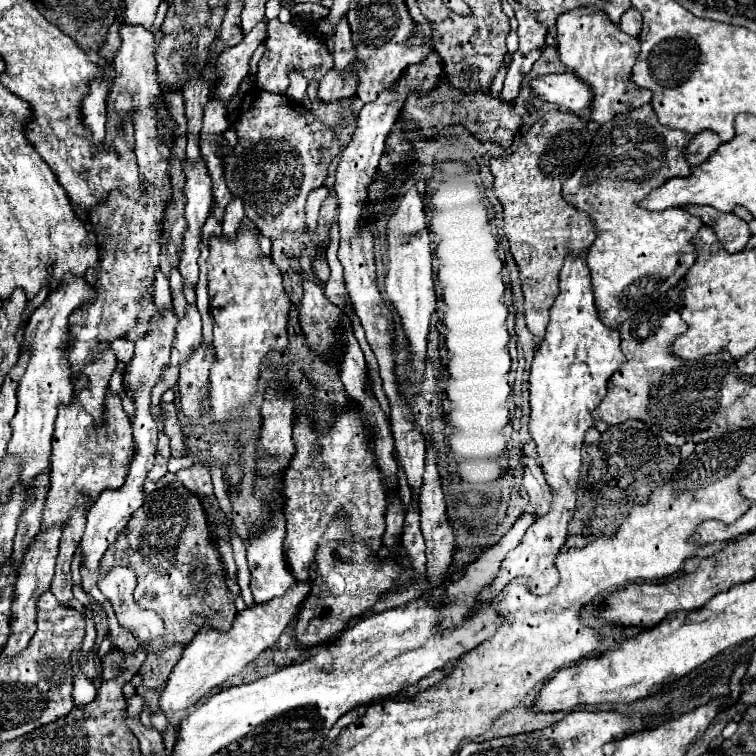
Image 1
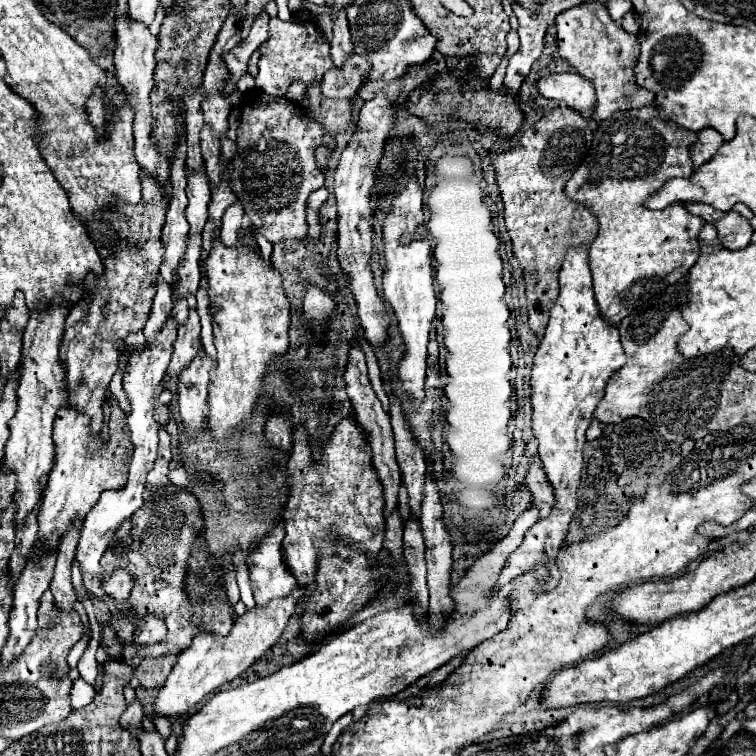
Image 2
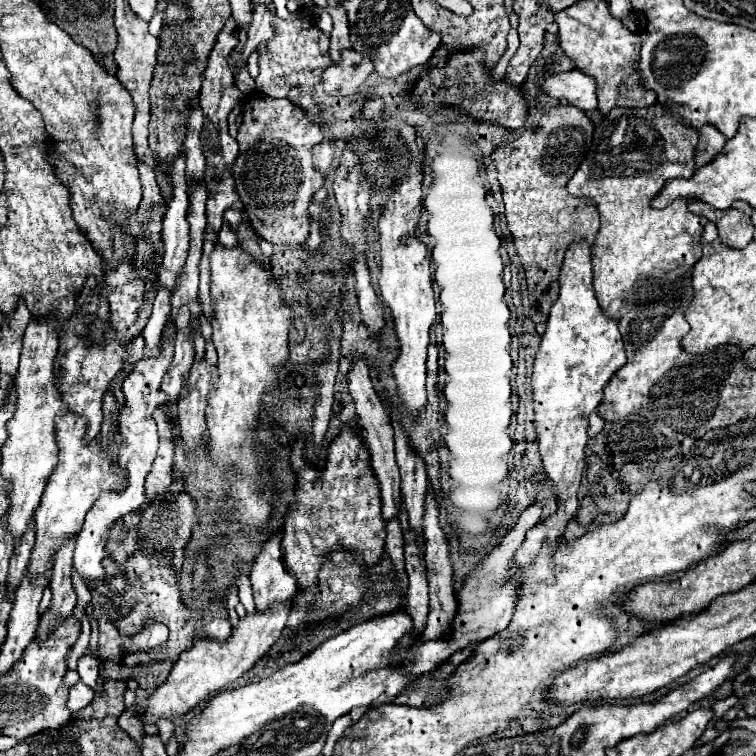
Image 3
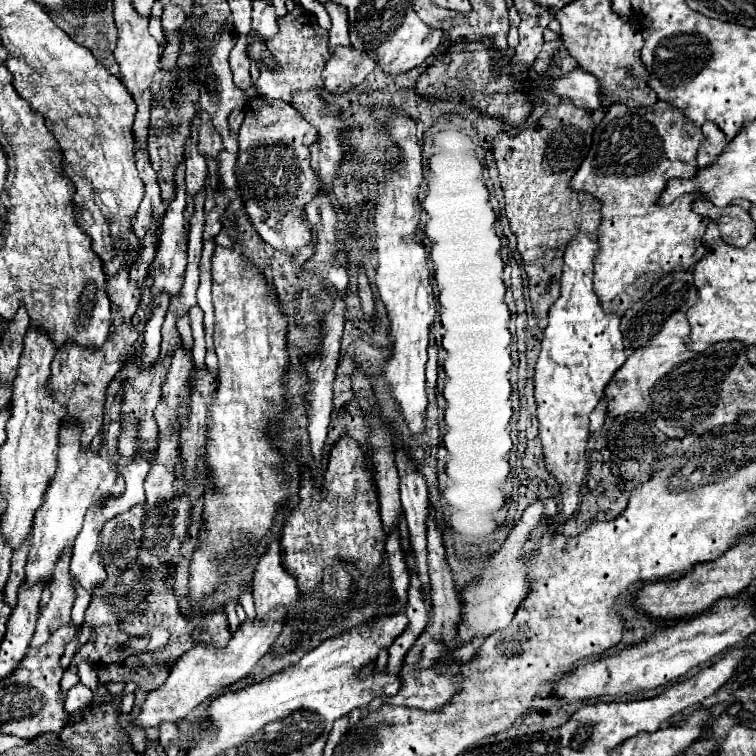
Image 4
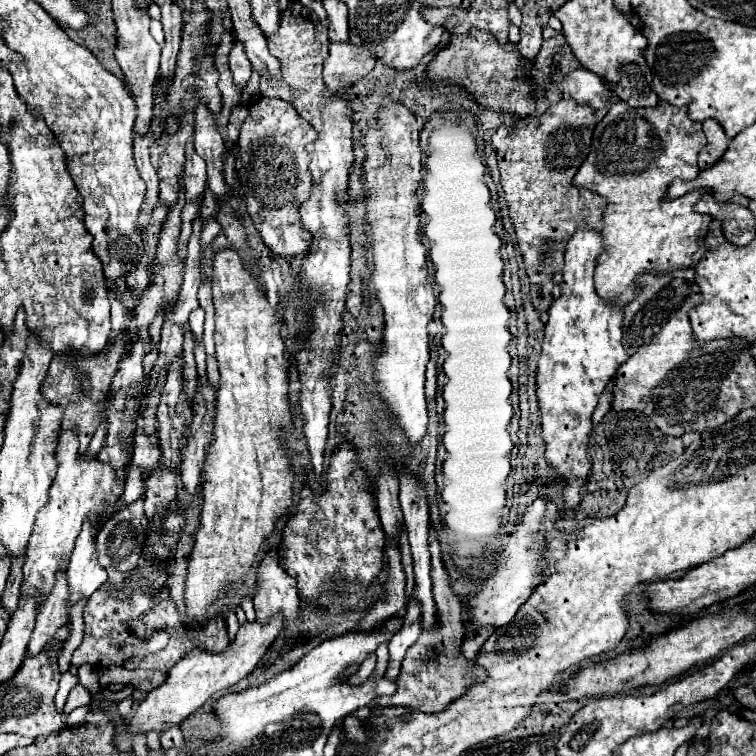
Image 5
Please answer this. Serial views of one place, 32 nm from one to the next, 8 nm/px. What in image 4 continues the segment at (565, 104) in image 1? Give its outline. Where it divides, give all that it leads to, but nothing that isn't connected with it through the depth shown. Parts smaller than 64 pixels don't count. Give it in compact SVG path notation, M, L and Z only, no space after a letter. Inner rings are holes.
M580 68L552 80L550 86L552 86L552 92L556 96L568 98L578 108L586 108L590 112L602 108L600 106L600 84L598 84L598 80Z

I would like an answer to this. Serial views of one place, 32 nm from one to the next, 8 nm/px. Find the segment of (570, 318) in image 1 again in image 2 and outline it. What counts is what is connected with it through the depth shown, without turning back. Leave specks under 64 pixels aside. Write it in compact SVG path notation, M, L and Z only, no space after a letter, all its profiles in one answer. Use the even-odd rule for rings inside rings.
M570 248L560 270L560 296L550 308L546 334L536 350L530 374L532 434L538 440L538 454L548 482L554 488L554 506L546 518L540 518L524 536L522 544L508 556L496 588L512 582L516 576L534 572L540 564L548 566L562 548L568 524L576 512L576 490L584 466L582 448L592 412L604 396L608 378L626 362L616 326L604 324L592 292L592 274L588 266L588 248Z

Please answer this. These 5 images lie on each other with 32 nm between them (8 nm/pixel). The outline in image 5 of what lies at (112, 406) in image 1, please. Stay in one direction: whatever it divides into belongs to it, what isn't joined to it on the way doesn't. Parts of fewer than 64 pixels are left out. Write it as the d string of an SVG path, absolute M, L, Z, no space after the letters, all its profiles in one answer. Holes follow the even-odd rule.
M60 432L56 460L58 460L58 474L52 482L52 488L48 494L48 504L36 516L36 528L28 540L26 562L24 562L24 580L22 580L22 588L20 588L24 596L38 590L40 602L52 590L60 562L70 558L74 540L82 530L84 518L88 514L102 516L106 510L112 508L112 504L122 496L122 490L124 490L122 476L110 464L98 460L96 456L78 452L76 432Z

